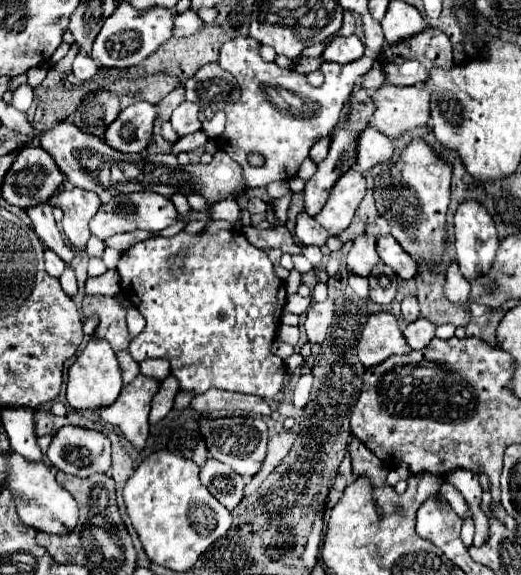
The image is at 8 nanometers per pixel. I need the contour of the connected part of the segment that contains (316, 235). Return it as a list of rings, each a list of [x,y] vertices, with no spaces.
[[[304,211],[296,219],[296,235],[300,237],[300,241],[304,245],[318,245],[322,249],[322,253],[326,253],[326,255],[330,253],[328,247],[324,247],[328,233],[312,217],[308,217]]]

